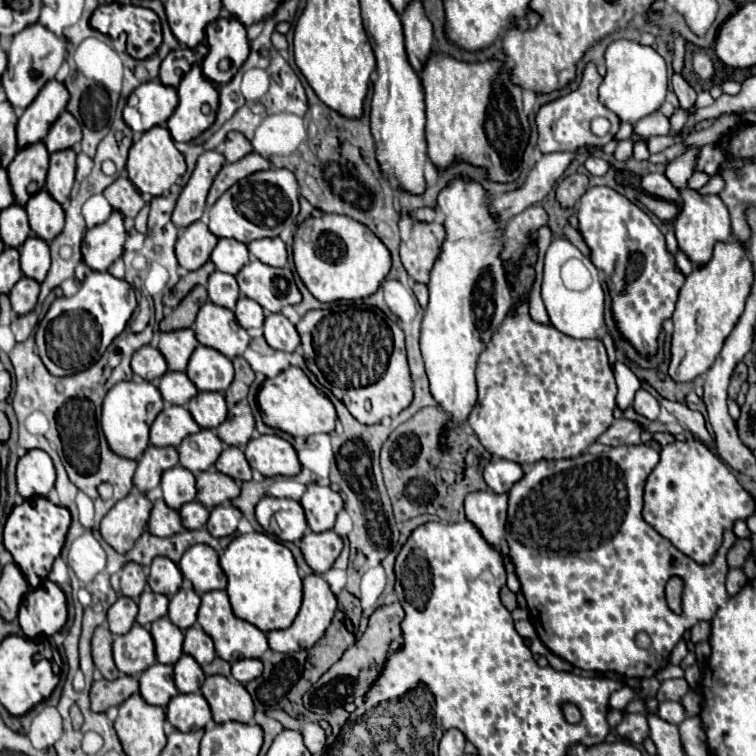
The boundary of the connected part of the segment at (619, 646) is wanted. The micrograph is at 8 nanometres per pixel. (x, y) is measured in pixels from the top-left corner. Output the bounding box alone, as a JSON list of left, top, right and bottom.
[508,443,736,679]

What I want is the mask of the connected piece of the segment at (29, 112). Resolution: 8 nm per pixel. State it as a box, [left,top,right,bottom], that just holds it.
[18,79,68,147]

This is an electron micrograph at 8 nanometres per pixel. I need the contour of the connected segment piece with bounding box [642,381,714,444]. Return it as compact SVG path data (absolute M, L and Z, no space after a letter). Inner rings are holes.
M642 381L642 387L646 387L656 399L658 399L658 403L668 411L668 413L672 413L678 421L680 421L680 425L682 427L686 427L686 429L690 429L694 435L700 435L700 439L707 444L714 443L714 439L711 435L708 435L708 431L706 431L706 425L704 425L704 417L698 413L698 411L690 411L686 405L682 405L682 403L676 403L676 401L668 401L668 399L664 399L664 397L660 397L646 381Z

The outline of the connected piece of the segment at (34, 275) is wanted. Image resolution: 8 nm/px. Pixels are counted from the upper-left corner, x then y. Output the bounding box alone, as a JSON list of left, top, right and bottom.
[20,235,50,283]

